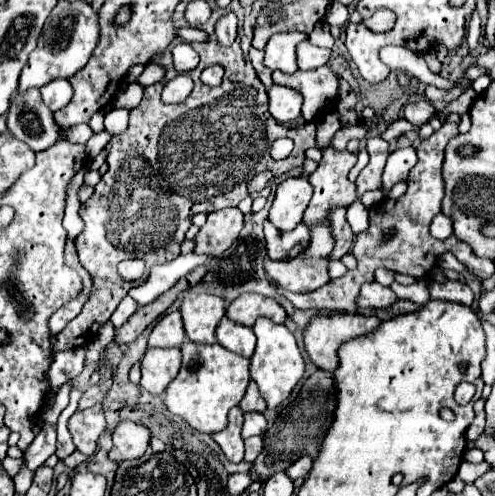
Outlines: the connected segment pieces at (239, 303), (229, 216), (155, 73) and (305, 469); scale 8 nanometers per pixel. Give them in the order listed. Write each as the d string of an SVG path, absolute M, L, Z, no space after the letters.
M242 294L226 308L226 316L242 326L254 326L260 316L270 318L276 324L284 324L286 310L276 300L262 294Z
M224 208L208 214L206 224L200 228L196 240L196 254L222 254L242 230L242 212L238 208Z
M148 64L146 70L138 76L136 84L140 84L142 88L146 88L146 86L150 86L150 84L160 82L162 78L164 78L164 68L160 68L160 66L156 66L156 64Z
M302 456L302 458L298 458L298 460L286 470L286 474L288 474L292 480L296 480L296 478L300 478L300 476L308 476L310 468L312 468L312 458L310 458L310 456Z

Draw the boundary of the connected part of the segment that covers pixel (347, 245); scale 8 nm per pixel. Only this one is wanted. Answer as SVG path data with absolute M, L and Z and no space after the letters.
M338 206L338 208L330 210L328 220L330 220L332 238L336 242L334 250L328 256L328 260L340 260L352 248L352 242L354 242L354 234L352 234L348 222L346 222L346 208Z

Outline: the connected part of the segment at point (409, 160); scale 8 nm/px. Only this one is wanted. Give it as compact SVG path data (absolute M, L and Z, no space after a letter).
M408 146L408 148L400 148L400 150L394 150L386 162L386 168L384 168L384 176L382 176L382 186L386 190L390 190L396 182L402 182L408 178L412 166L418 162L418 156L416 156L416 150L414 146Z

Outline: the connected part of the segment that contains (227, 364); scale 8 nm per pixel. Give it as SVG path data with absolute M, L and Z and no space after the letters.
M182 344L182 368L174 382L166 388L164 404L166 408L182 416L192 428L206 434L216 434L218 430L228 426L230 408L238 406L244 398L248 382L250 382L250 360L226 350L220 344Z

